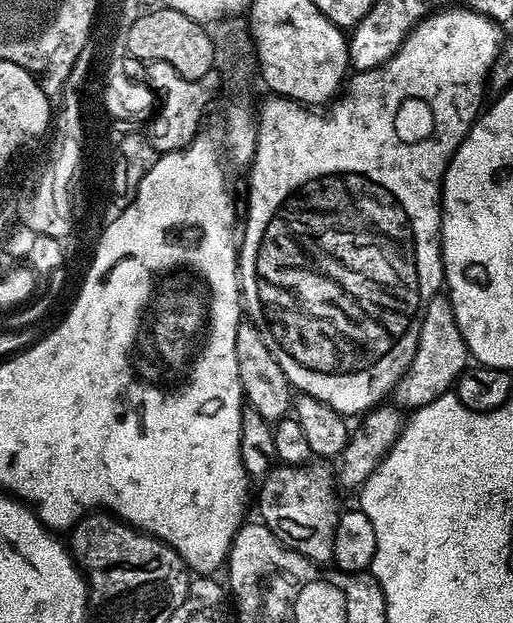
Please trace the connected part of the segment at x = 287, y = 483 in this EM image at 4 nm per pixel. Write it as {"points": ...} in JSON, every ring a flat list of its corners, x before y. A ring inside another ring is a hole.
{"points":[[279,464,261,480,262,490,259,493,257,490,256,501,258,497,258,513,262,516,259,517,261,524,268,526,287,547,296,550,300,555,304,555,309,561,330,563,334,559,334,536,338,526,340,508,338,509,338,497,334,494,334,489,336,490,335,474,331,470,329,473,322,465,325,464]]}

